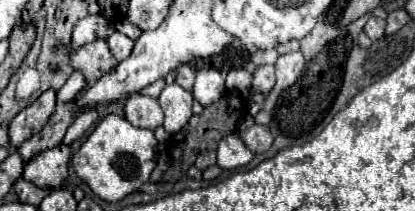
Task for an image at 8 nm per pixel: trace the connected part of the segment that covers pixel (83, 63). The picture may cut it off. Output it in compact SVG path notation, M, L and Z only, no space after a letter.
M106 41L86 43L80 49L70 51L68 57L70 57L72 69L80 71L84 75L84 79L86 79L86 87L78 95L82 95L90 85L94 85L106 73L114 71L114 67L118 65L118 61L114 59L114 55L108 51Z

